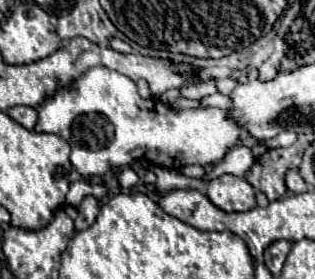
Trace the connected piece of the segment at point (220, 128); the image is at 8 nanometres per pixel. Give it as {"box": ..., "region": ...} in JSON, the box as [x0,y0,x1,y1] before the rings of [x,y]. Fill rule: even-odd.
{"box":[34,66,240,176],"region":[[[100,66],[80,76],[70,90],[60,88],[52,98],[48,98],[38,108],[38,124],[34,130],[62,136],[72,146],[72,166],[82,176],[106,174],[112,168],[126,168],[138,158],[150,160],[168,170],[178,170],[188,164],[214,166],[234,144],[238,144],[240,136],[240,128],[236,128],[236,124],[232,124],[232,120],[224,116],[224,110],[174,110],[154,98],[142,100],[138,96],[136,84],[128,76]],[[90,112],[104,114],[114,126],[114,138],[102,150],[86,150],[70,142],[70,126],[74,118]]]}

